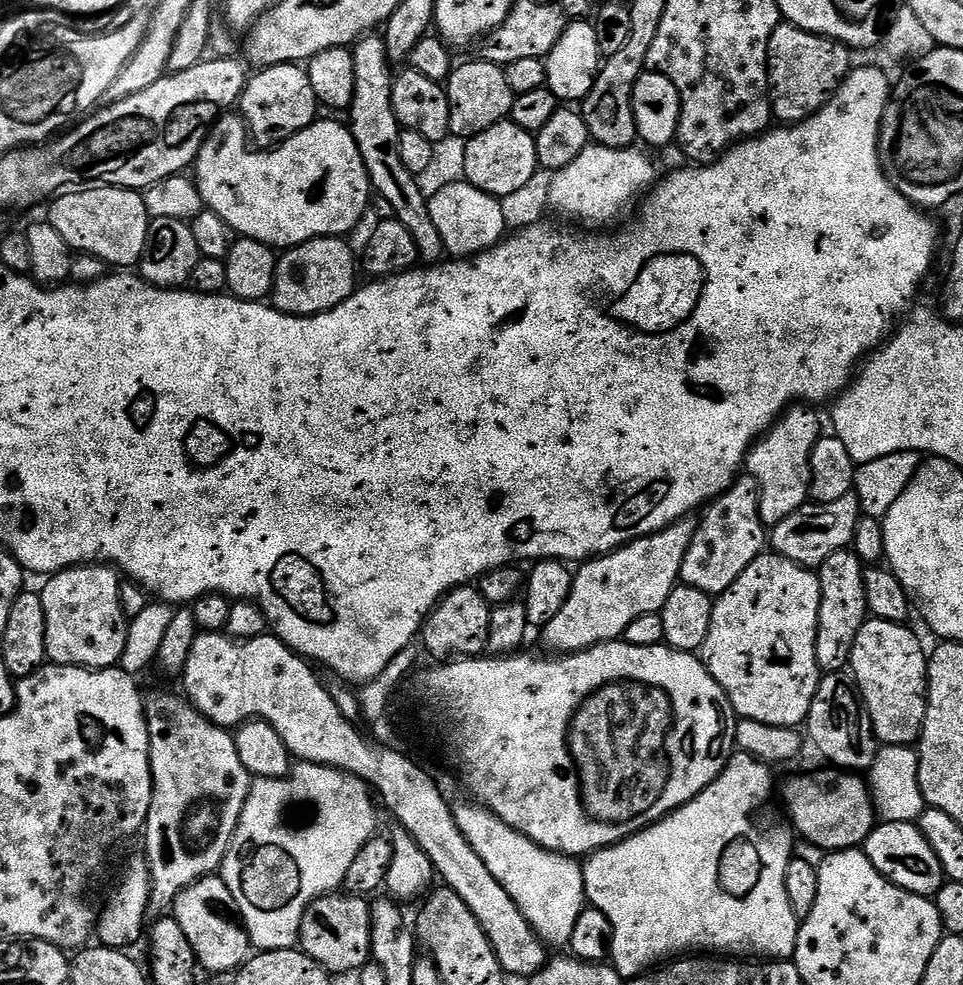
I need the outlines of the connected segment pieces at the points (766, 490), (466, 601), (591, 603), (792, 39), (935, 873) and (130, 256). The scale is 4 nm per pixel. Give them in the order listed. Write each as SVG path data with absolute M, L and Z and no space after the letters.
M792 406L757 439L746 457L747 475L754 477L760 487L760 517L766 526L790 518L794 510L810 500L810 458L822 435L820 420L808 406Z
M479 587L454 588L436 609L428 615L422 629L422 648L436 659L436 662L452 662L457 658L480 658L488 652L490 638L490 614L493 605L482 598Z
M692 518L679 520L661 532L653 536L643 536L633 544L618 548L609 552L607 556L598 556L579 565L578 571L572 577L572 589L570 598L566 598L566 606L562 606L561 612L542 630L544 644L549 653L571 654L585 652L587 648L593 648L599 644L608 644L612 640L623 637L626 626L634 622L634 618L642 618L642 614L651 612L659 613L660 608L670 598L673 588L680 579L680 567L682 558L690 546L690 542L696 533L697 521Z
M787 22L780 23L768 43L768 103L772 105L773 117L791 126L820 111L853 67L852 56L845 44Z
M877 823L867 840L864 841L862 850L887 880L894 882L907 892L932 898L946 882L942 862L938 862L938 854L934 854L934 850L930 850L930 842L926 842L926 838L915 823Z
M84 186L79 190L68 190L57 195L51 204L52 209L46 216L47 223L52 224L54 230L62 234L62 238L66 238L69 248L77 253L85 252L96 256L105 265L112 267L113 264L116 267L113 269L116 270L132 270L139 265L142 250L146 246L146 230L150 219L146 202L139 191L119 186Z

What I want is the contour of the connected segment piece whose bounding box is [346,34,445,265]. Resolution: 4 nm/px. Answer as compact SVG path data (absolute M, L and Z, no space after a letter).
M365 34L356 41L352 48L354 58L354 98L346 116L350 121L352 137L358 146L358 154L362 154L362 162L366 166L366 174L372 181L375 195L381 196L388 203L391 215L406 230L410 230L410 238L414 238L419 259L425 265L437 263L445 255L442 234L430 222L428 197L420 189L417 177L406 170L402 162L402 154L398 154L401 126L394 114L392 105L392 82L394 70L390 65L384 49L384 38L380 34Z

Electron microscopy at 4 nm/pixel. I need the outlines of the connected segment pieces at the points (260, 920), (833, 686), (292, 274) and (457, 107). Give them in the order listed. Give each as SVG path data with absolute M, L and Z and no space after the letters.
M300 762L286 776L253 779L222 869L253 949L269 952L299 945L302 914L318 897L335 893L343 885L358 850L377 835L375 807L373 793L364 781L321 764Z
M847 671L830 672L821 679L810 706L806 721L812 744L829 760L829 765L840 770L860 774L872 767L878 751L878 741L872 732L872 723L860 699L855 679Z
M319 236L287 249L276 262L271 307L288 316L317 316L346 302L346 298L350 298L358 287L358 260L354 252L352 256L348 242L338 236Z
M473 58L469 64L453 67L446 81L446 91L450 102L450 133L454 136L471 138L490 130L499 120L507 120L512 114L514 99L510 82L499 64Z

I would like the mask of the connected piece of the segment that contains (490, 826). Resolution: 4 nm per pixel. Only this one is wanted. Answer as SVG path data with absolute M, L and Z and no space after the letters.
M475 802L467 803L457 803L452 817L474 854L486 862L486 870L490 870L502 890L514 898L518 910L522 910L526 922L530 922L545 945L568 946L574 926L586 907L583 867L573 857L539 848L530 838L506 826L506 822L502 822L490 809Z

